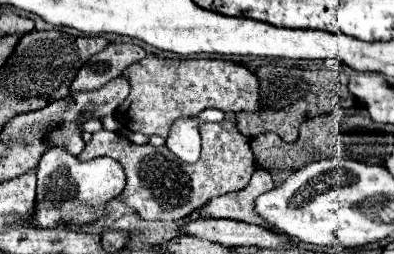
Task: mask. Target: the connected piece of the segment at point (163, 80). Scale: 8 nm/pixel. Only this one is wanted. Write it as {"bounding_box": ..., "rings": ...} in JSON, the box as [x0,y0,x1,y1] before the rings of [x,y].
{"bounding_box":[116,57,260,137],"rings":[[[144,57],[142,61],[124,69],[122,77],[130,81],[130,95],[116,109],[116,119],[128,131],[140,131],[144,135],[168,137],[170,125],[180,117],[196,117],[204,109],[220,109],[224,113],[258,111],[260,89],[256,75],[238,63],[220,59],[162,59]]]}

